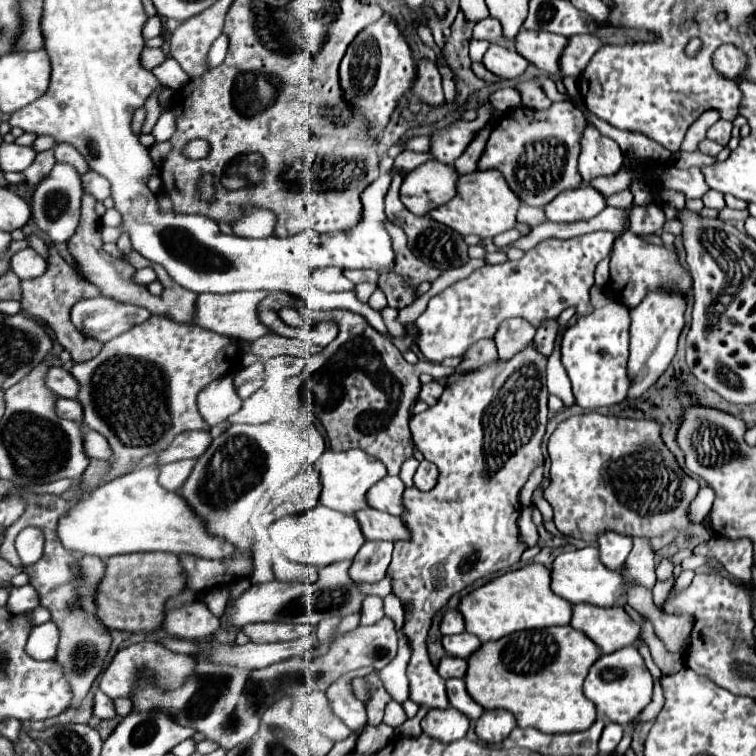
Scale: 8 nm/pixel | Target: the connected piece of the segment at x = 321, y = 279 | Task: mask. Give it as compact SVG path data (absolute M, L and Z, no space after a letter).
M334 266L314 270L312 280L318 288L328 290L328 292L332 292L332 290L354 290L354 284L344 278L340 268L334 268Z

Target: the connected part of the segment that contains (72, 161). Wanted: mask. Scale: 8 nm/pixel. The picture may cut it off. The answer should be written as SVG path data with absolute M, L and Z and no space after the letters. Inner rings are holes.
M60 144L60 146L56 146L54 154L56 154L56 162L68 162L68 164L74 166L80 174L84 174L84 172L88 170L88 164L86 164L86 160L82 158L82 154L78 154L78 150L74 150L74 146L70 146L70 144Z

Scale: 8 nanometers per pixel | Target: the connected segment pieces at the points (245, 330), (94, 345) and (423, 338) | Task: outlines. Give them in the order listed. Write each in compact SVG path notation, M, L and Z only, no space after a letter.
M262 290L260 292L232 292L232 294L198 294L196 310L194 310L190 324L252 344L254 340L258 340L260 336L270 332L266 326L262 326L262 322L258 322L258 316L256 316L256 306L266 296L268 296L268 292L262 292Z
M50 248L48 270L38 278L22 280L22 302L20 304L26 314L30 314L36 320L46 322L52 328L56 340L62 344L62 348L70 350L74 362L84 362L84 360L94 358L102 350L102 346L98 340L88 338L74 328L74 324L70 322L70 308L80 298L94 298L94 296L100 296L100 290L92 284L83 284L83 277L78 275L65 260L62 260L62 256L56 252L56 248Z
M608 230L590 232L570 240L548 238L528 250L522 260L484 266L468 278L448 286L428 302L422 316L416 320L420 328L418 346L430 362L442 362L450 356L460 356L480 338L494 338L496 328L508 318L526 318L536 328L546 318L558 318L562 310L574 306L578 316L588 314L588 290L594 282L596 264L612 250L614 234Z

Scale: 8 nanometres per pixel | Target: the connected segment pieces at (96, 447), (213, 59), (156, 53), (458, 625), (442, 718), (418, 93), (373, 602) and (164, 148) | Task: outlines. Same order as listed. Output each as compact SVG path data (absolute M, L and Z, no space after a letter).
M94 430L84 432L84 452L88 458L94 458L94 460L110 458L110 446L108 446L106 438Z
M222 34L222 36L218 36L214 40L214 44L210 46L210 52L206 56L206 68L208 70L212 70L212 68L216 68L216 66L220 66L224 62L226 48L228 48L228 38L224 38L224 34Z
M144 48L142 56L140 56L140 64L142 64L142 68L146 68L146 70L162 64L164 60L166 60L166 56L164 56L164 52L162 52L160 48Z
M446 610L440 622L440 634L446 636L446 634L460 634L460 632L464 632L462 614L458 610Z
M454 708L428 710L428 714L422 718L422 732L440 742L454 742L466 736L468 718Z
M420 58L418 60L418 72L416 72L416 82L412 86L412 94L422 100L428 106L440 106L444 104L444 94L442 94L442 86L440 86L440 74L438 68L432 60L428 58Z
M370 596L362 604L362 616L359 625L375 624L378 619L384 617L382 610L383 599L377 596Z
M156 142L156 144L150 148L150 154L152 154L152 158L154 158L154 164L156 164L156 166L160 166L160 162L166 158L168 150L170 150L170 144L168 144L168 142L162 142L162 144L158 144L158 142Z

